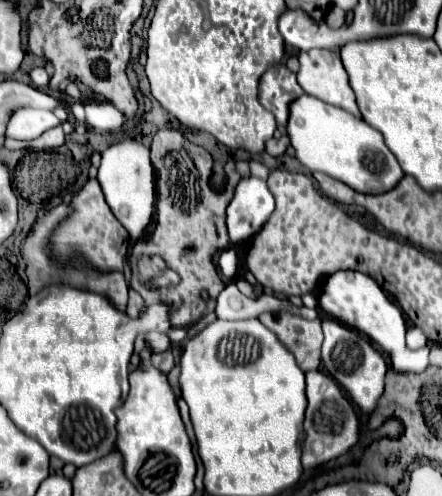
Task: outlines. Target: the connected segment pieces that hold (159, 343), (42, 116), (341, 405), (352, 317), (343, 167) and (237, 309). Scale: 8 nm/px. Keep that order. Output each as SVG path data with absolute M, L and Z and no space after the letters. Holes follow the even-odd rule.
M149 332L149 334L145 334L145 340L151 344L153 352L163 352L163 350L167 350L171 346L169 336L163 334L163 332L155 332L155 334Z
M19 108L11 114L5 136L15 140L33 140L41 136L45 130L59 126L61 122L49 110L35 110L35 108Z
M307 372L307 412L305 412L305 442L303 442L303 468L315 468L327 460L345 454L359 438L359 420L353 406L341 394L335 380L325 372ZM317 446L321 446L317 454Z
M353 270L335 272L325 280L317 302L325 314L335 316L339 322L347 324L349 328L367 334L385 354L405 348L405 330L407 330L405 318L371 276Z
M309 94L291 102L287 136L295 148L297 160L305 168L337 178L363 194L383 194L403 178L395 154L391 154L383 136L375 128L371 128L363 118L347 114L347 110L339 110Z
M229 282L221 290L221 294L217 298L215 314L217 314L219 320L247 320L247 318L257 318L261 312L279 310L279 308L287 310L291 314L299 314L303 318L311 318L311 310L309 308L295 306L289 300L281 300L281 298L271 296L271 294L263 294L257 300L247 298L245 294L239 292L239 288L233 282Z

